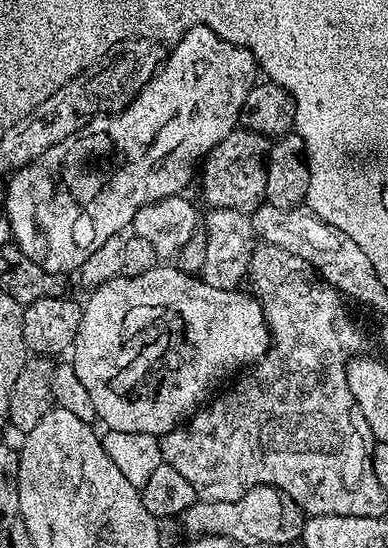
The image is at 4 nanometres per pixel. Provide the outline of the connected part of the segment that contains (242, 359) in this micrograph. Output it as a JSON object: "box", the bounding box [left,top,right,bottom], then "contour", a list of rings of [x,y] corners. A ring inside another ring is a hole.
{"box":[70,266,270,438],"contour":[[[157,266],[146,274],[138,274],[137,276],[119,275],[115,280],[91,289],[89,296],[92,297],[88,301],[85,299],[82,304],[78,334],[70,349],[70,363],[74,366],[82,386],[86,386],[86,394],[90,394],[90,402],[94,402],[96,420],[99,423],[104,423],[105,429],[126,430],[126,434],[150,434],[159,438],[167,432],[173,432],[175,428],[179,428],[225,381],[260,360],[270,343],[268,323],[264,317],[264,308],[259,300],[255,295],[245,292],[234,288],[218,290],[218,286],[210,286],[205,280],[199,279],[195,275],[178,271],[175,266],[168,266],[168,268]]]}

